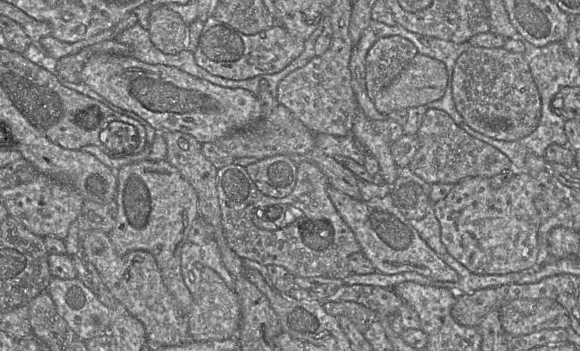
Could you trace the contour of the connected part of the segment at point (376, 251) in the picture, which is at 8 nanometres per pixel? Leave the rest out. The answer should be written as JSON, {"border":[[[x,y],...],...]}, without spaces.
{"border":[[[329,184],[327,192],[336,210],[349,226],[364,255],[376,271],[392,275],[416,272],[434,281],[457,282],[458,273],[432,250],[393,202],[391,194],[369,201],[355,200]]]}

